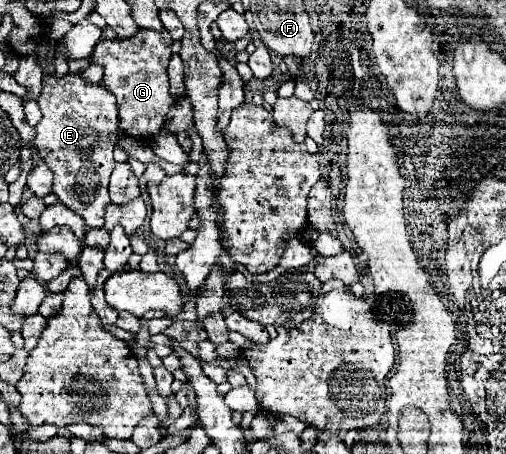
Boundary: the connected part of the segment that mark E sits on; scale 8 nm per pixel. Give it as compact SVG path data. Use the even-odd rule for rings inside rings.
M37 61L37 63L43 69L43 89L37 99L43 119L35 127L35 145L37 145L39 157L45 159L47 167L53 171L53 193L59 197L61 203L65 203L69 209L81 215L89 229L103 227L105 207L111 201L107 185L109 185L109 175L115 167L113 149L119 139L119 115L117 115L115 95L111 95L111 91L107 91L103 85L87 83L83 79L83 71L57 77L53 65L47 65L43 61Z

